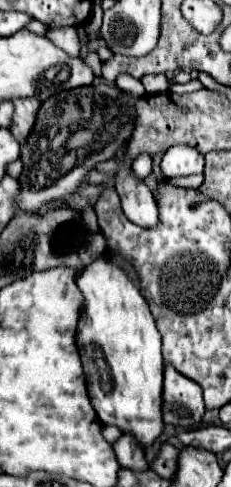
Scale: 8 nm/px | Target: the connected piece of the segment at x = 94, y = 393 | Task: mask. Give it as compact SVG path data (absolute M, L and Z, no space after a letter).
M98 257L76 279L86 303L78 323L76 343L80 349L88 395L98 419L130 433L140 447L150 447L164 429L162 421L162 375L160 333L146 299L128 275L112 259Z

